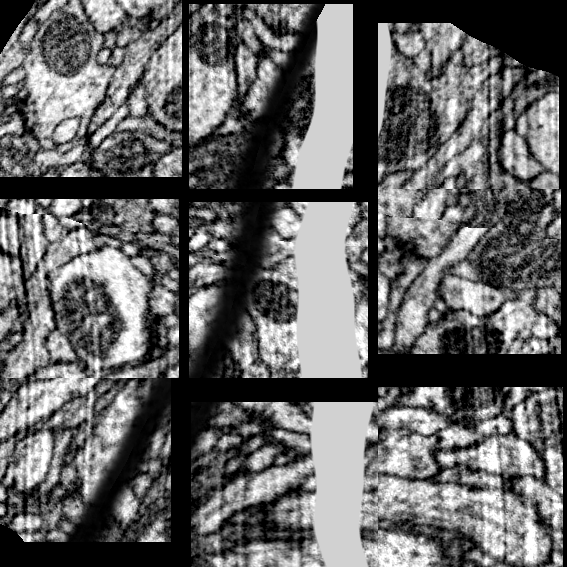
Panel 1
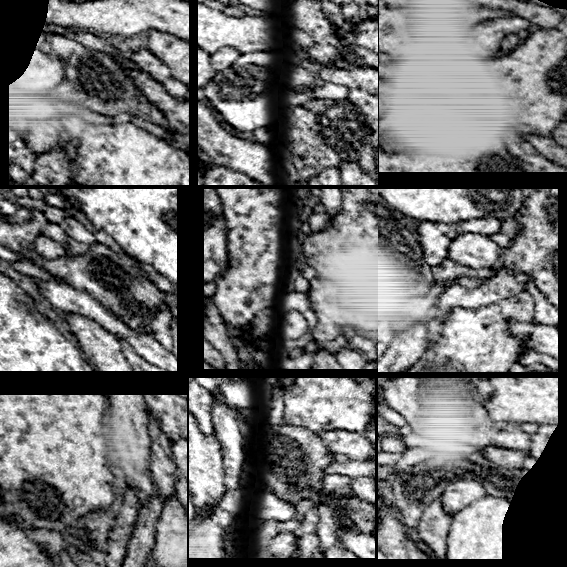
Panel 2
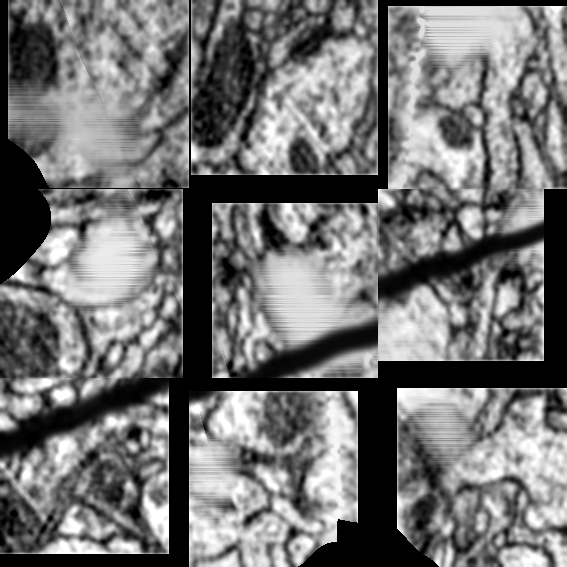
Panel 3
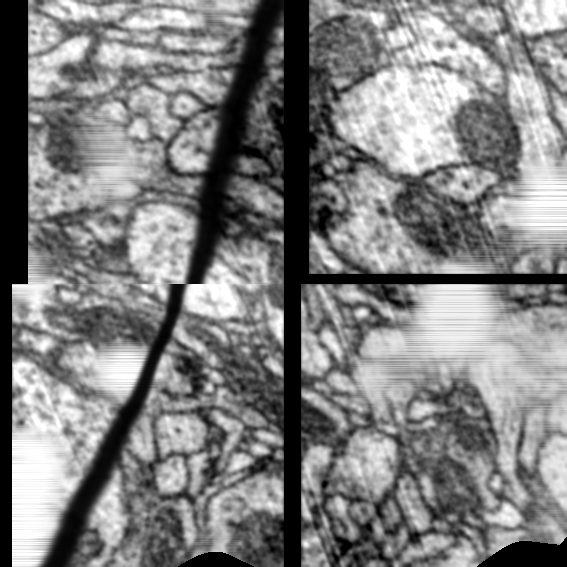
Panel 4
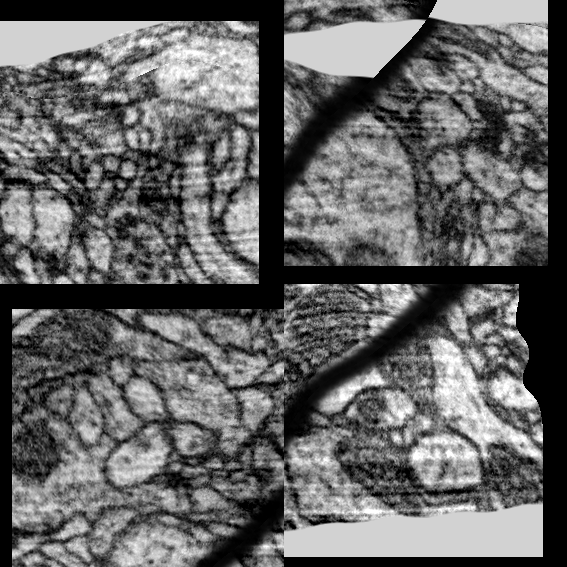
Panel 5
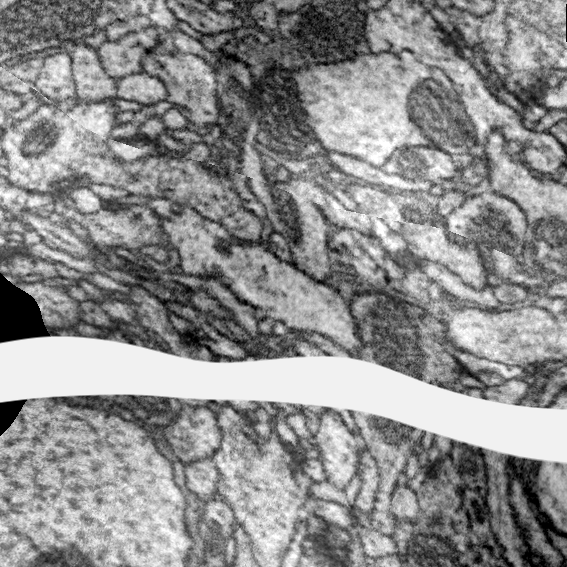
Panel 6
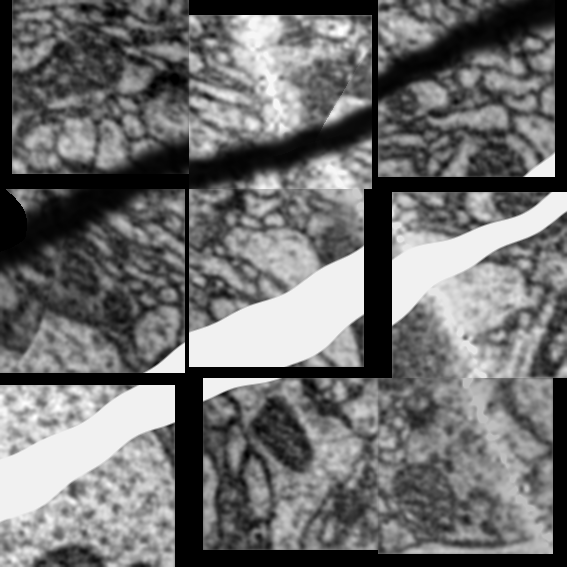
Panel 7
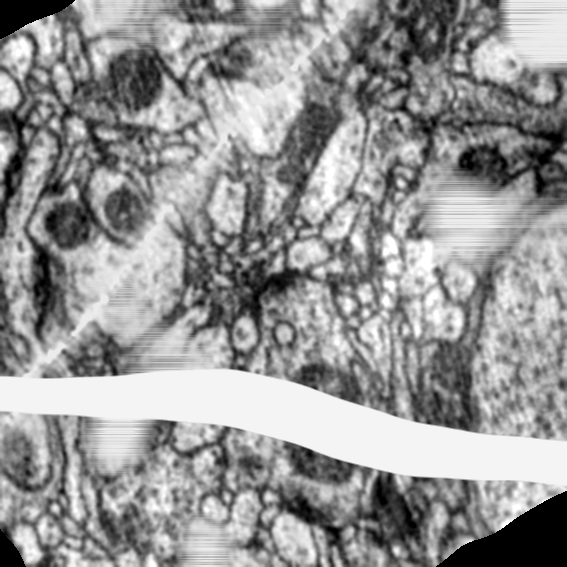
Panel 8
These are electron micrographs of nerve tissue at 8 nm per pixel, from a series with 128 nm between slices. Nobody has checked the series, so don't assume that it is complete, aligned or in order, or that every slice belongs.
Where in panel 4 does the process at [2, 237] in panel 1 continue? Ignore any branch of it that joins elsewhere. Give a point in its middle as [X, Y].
[161, 18]

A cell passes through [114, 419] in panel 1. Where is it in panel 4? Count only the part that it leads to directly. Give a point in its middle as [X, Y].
[182, 254]

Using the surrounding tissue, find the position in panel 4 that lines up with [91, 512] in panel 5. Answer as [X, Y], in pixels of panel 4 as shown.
[127, 202]

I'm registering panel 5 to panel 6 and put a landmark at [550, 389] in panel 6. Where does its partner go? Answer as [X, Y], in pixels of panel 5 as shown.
[227, 150]

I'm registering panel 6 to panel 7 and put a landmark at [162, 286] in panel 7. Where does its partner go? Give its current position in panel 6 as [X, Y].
[195, 338]

